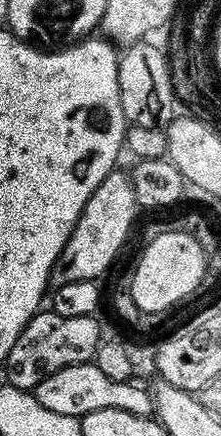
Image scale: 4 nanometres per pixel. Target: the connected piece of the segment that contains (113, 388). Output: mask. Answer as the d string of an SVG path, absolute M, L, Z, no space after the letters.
M86 361L73 367L61 367L61 371L53 371L53 375L49 375L49 379L41 379L41 383L37 383L33 392L37 403L41 403L41 407L45 407L49 411L57 411L57 415L80 418L89 411L124 409L146 417L153 409L152 394L135 384L134 380L109 379L109 375L102 373L101 367Z

